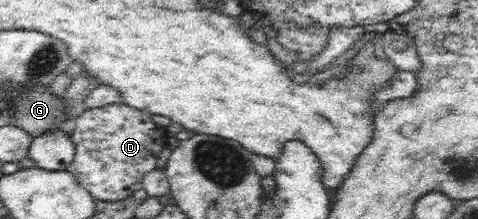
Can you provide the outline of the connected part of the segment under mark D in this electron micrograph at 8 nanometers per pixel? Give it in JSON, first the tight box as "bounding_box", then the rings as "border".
{"bounding_box":[67,102,168,201],"border":[[[120,102],[88,108],[75,119],[75,129],[70,134],[75,156],[67,170],[92,197],[118,201],[143,188],[143,177],[157,168],[158,154],[166,147],[168,137],[165,128],[154,123],[151,117],[148,111]]]}

